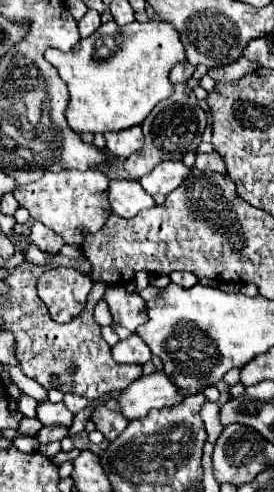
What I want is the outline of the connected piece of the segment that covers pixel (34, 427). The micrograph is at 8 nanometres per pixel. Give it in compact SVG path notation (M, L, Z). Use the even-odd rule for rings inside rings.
M23 417L23 421L21 421L21 427L19 427L19 431L17 431L17 437L21 437L21 435L37 435L37 431L43 427L43 423L37 419L37 417L33 417L33 419L29 419L29 417Z

